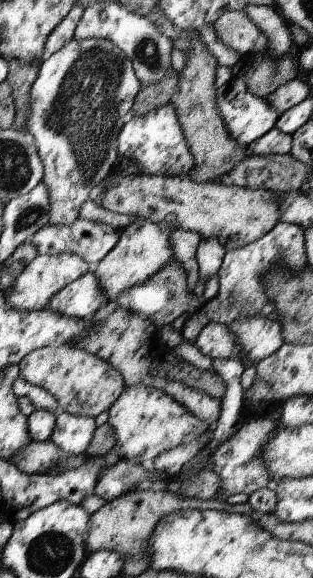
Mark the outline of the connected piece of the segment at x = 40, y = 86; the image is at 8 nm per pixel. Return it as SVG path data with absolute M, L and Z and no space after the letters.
M102 38L72 39L41 63L38 77L30 90L30 117L26 130L34 136L44 165L42 181L50 195L50 225L72 225L80 218L80 207L93 199L102 181L119 166L116 139L133 114L133 103L140 88L132 60L112 41Z

